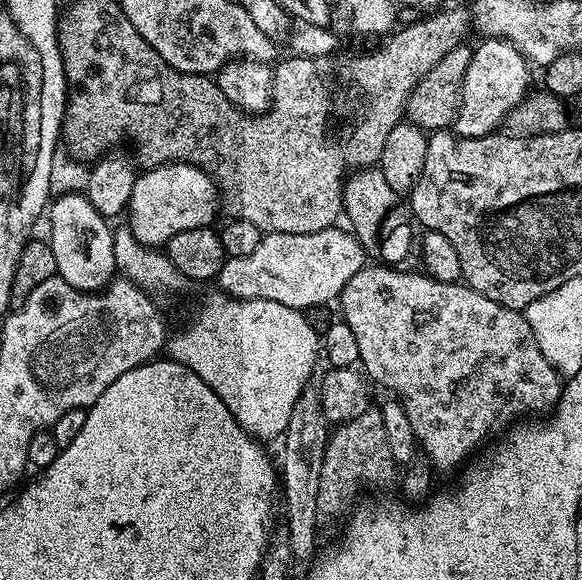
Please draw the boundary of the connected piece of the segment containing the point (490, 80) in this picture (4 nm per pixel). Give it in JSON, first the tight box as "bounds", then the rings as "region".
{"bounds":[453,37,532,137],"region":[[[487,37],[479,42],[480,45],[476,44],[471,51],[469,71],[465,71],[463,95],[459,102],[459,115],[453,126],[454,132],[461,137],[484,137],[486,133],[496,132],[500,128],[499,123],[510,118],[511,112],[522,103],[532,88],[530,87],[532,66],[513,43],[495,37]]]}

